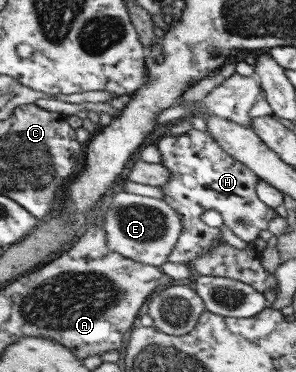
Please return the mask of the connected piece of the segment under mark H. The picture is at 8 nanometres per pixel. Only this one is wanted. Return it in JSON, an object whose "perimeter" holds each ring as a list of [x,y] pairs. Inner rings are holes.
{"perimeter":[[[192,128],[177,136],[167,134],[155,146],[160,152],[159,164],[170,171],[167,183],[159,187],[161,199],[178,215],[182,230],[165,262],[190,266],[195,258],[223,241],[219,227],[208,227],[200,219],[200,214],[206,210],[218,212],[222,226],[246,243],[258,238],[258,234],[268,228],[268,222],[275,216],[273,209],[256,196],[255,186],[259,178],[228,156],[208,133]]]}

